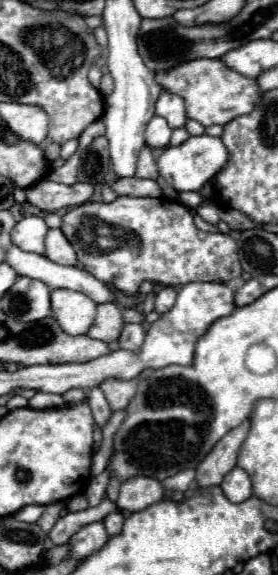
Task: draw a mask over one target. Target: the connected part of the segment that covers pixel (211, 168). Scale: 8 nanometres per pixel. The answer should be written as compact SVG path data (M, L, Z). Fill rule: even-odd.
M206 134L190 136L180 146L164 148L164 152L158 158L158 170L160 170L160 176L168 182L168 186L172 186L178 192L200 190L204 182L208 182L220 168L224 168L226 158L228 158L228 150L220 138L212 138Z

